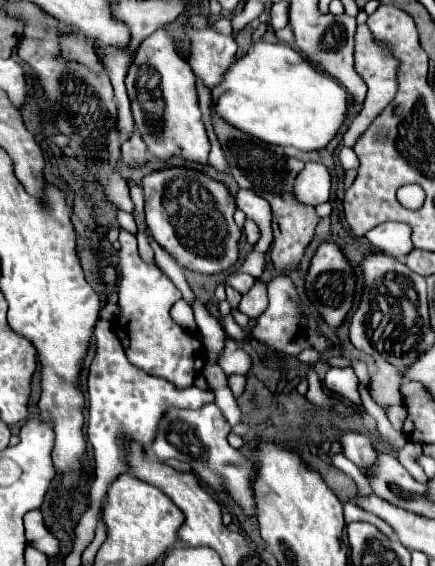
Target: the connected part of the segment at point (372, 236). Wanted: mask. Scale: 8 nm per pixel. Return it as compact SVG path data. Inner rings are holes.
M398 221L380 223L378 227L370 229L364 237L382 253L394 253L394 243L412 243L410 227Z

